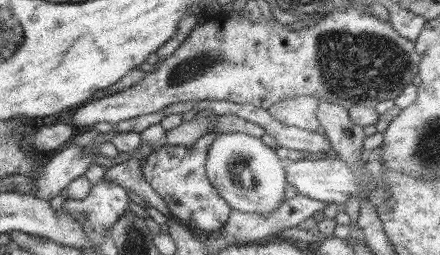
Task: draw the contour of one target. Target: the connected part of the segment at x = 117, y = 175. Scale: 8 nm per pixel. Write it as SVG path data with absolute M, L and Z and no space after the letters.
M141 145L135 150L134 157L126 161L108 167L102 176L102 182L113 182L121 186L126 192L134 192L142 200L145 200L149 206L158 210L163 215L170 217L168 207L152 187L144 180L139 167L140 159L145 159L150 155L152 149L148 145Z

